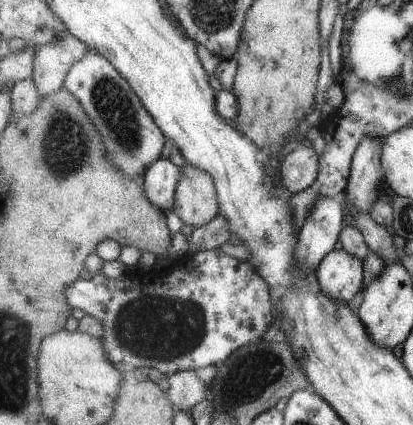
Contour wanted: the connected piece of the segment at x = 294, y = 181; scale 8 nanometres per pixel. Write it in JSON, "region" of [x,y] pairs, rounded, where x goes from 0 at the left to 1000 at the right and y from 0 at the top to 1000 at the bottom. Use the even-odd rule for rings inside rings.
{"region":[[[729,334],[717,351],[685,369],[680,384],[683,421],[690,426],[685,435],[705,459],[748,445],[772,416],[772,358]]]}

